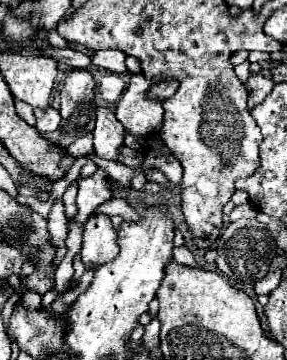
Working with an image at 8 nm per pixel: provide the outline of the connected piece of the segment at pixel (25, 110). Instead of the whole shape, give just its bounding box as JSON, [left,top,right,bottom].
[16,101,36,125]

